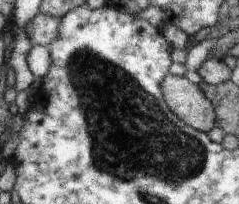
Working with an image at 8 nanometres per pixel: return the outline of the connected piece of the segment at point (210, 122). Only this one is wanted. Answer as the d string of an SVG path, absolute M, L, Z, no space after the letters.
M167 74L163 82L164 98L171 110L188 126L207 133L217 125L215 107L203 89L184 76Z

